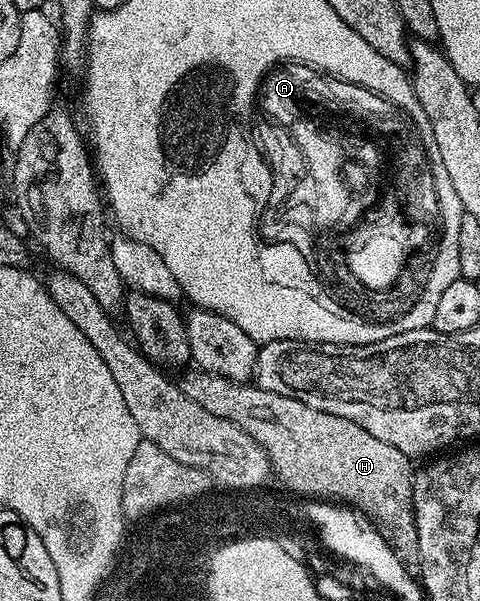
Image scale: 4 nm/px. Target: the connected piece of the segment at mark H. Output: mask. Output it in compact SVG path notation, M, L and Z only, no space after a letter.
M189 368L185 372L179 378L183 396L195 400L199 408L207 408L207 412L215 412L215 416L223 416L223 420L243 428L247 436L264 448L265 455L277 464L291 486L311 494L333 494L342 507L364 515L381 533L391 552L395 552L403 568L411 575L420 575L417 510L413 507L415 466L399 448L383 444L367 428L359 428L359 424L351 424L343 416L319 412L319 408L311 408L291 396L279 396L279 392L267 392L249 382L227 380L206 370Z

